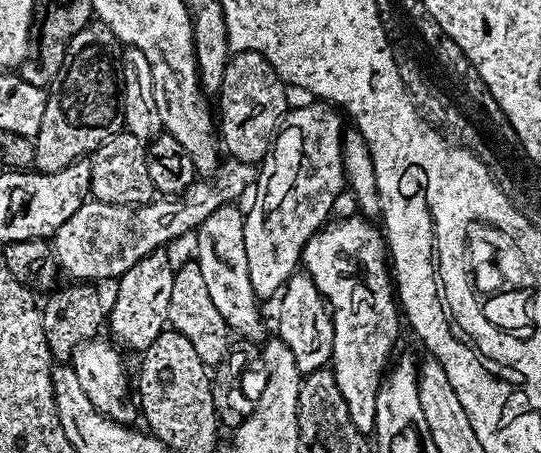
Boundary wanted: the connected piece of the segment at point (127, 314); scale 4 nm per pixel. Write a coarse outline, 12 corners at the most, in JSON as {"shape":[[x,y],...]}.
{"shape":[[164,251],[118,278],[106,325],[143,351],[168,325]]}

